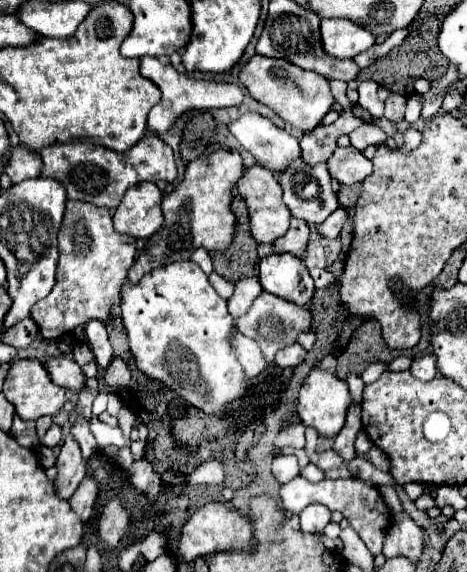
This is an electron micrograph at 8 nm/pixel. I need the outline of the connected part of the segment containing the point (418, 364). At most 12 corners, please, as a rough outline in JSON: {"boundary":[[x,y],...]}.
{"boundary":[[432,354],[412,360],[410,372],[418,380],[436,376],[436,358]]}

